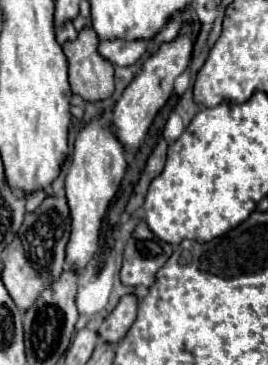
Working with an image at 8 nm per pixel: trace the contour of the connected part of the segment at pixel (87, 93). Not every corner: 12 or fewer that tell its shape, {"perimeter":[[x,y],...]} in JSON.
{"perimeter":[[84,28],[62,52],[72,92],[84,102],[114,92],[114,66]]}

